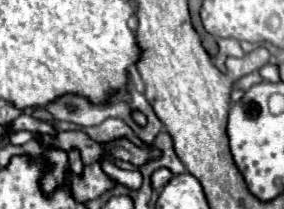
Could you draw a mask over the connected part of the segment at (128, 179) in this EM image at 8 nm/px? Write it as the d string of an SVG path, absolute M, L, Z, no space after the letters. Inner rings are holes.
M102 158L102 160L100 160L100 166L102 166L102 170L104 170L110 178L118 180L120 184L124 184L124 186L128 186L128 188L138 190L138 188L140 188L140 184L142 184L142 176L140 176L138 172L124 172L124 170L116 168L116 166L114 166L114 162L108 162L106 158Z

